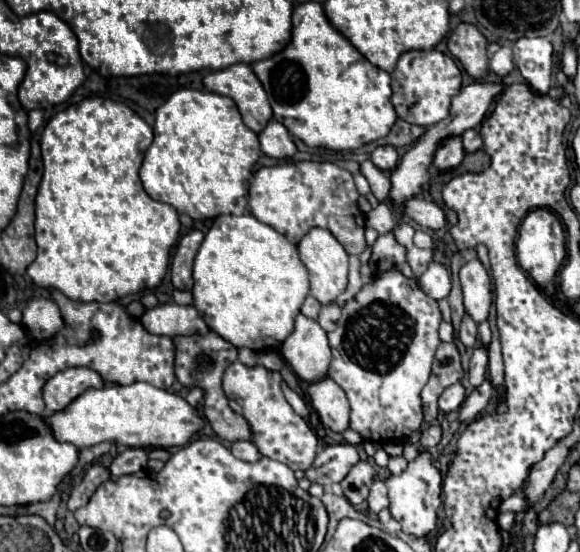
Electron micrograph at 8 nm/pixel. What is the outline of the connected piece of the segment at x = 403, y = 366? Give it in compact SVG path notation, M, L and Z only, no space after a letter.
M389 271L389 273L377 273L373 283L365 285L357 297L345 305L343 309L343 315L337 323L337 329L333 333L329 333L329 345L331 345L331 353L333 353L333 361L331 361L331 367L329 367L329 377L345 391L345 395L349 395L349 403L351 403L351 429L355 429L363 439L367 441L399 441L399 443L405 443L415 431L421 429L423 425L423 411L421 411L421 389L425 387L425 383L429 381L429 375L431 375L431 363L433 363L433 357L435 357L435 351L439 347L439 335L437 335L437 329L439 329L439 323L441 323L441 311L437 307L437 301L427 297L415 279L407 279L403 273L397 273L397 271Z

